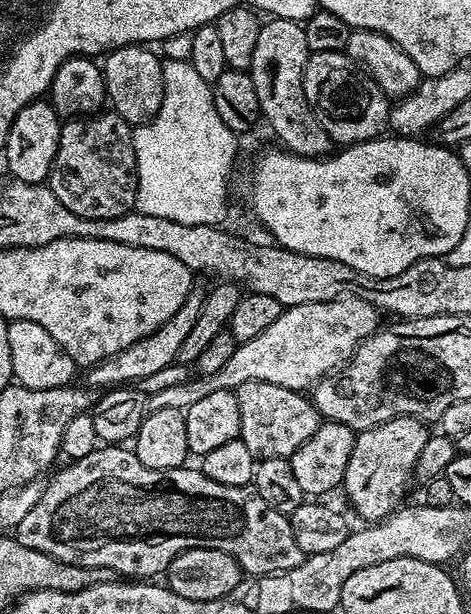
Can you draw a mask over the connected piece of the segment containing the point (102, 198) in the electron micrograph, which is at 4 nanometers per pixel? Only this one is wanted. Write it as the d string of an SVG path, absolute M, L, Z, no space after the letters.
M113 110L92 115L78 116L60 125L57 154L47 179L48 187L60 199L61 204L85 218L119 218L136 209L137 182L134 129Z

